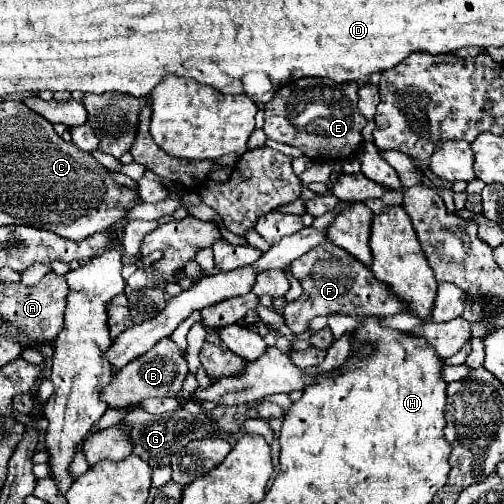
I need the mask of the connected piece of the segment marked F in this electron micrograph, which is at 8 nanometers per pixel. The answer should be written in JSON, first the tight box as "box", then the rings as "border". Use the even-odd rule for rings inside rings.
{"box":[285,239,407,335],"border":[[[326,239],[297,261],[289,265],[291,275],[301,283],[303,295],[285,305],[285,319],[287,327],[299,335],[307,329],[309,321],[317,315],[331,315],[331,313],[345,313],[345,315],[397,315],[407,309],[401,297],[391,293],[391,287],[385,281],[379,281],[369,267],[347,253],[345,249],[337,247]],[[347,271],[347,273],[345,273]]]}

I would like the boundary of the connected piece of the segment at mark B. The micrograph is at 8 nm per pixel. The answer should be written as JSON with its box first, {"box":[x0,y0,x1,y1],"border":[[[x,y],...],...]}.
{"box":[101,337,189,409],"border":[[[165,337],[143,357],[137,357],[135,361],[127,363],[123,369],[119,369],[119,373],[113,375],[113,381],[103,389],[101,397],[109,407],[135,409],[147,397],[177,397],[187,373],[189,373],[189,369],[187,369],[183,351],[177,347],[177,343],[171,337]]]}

